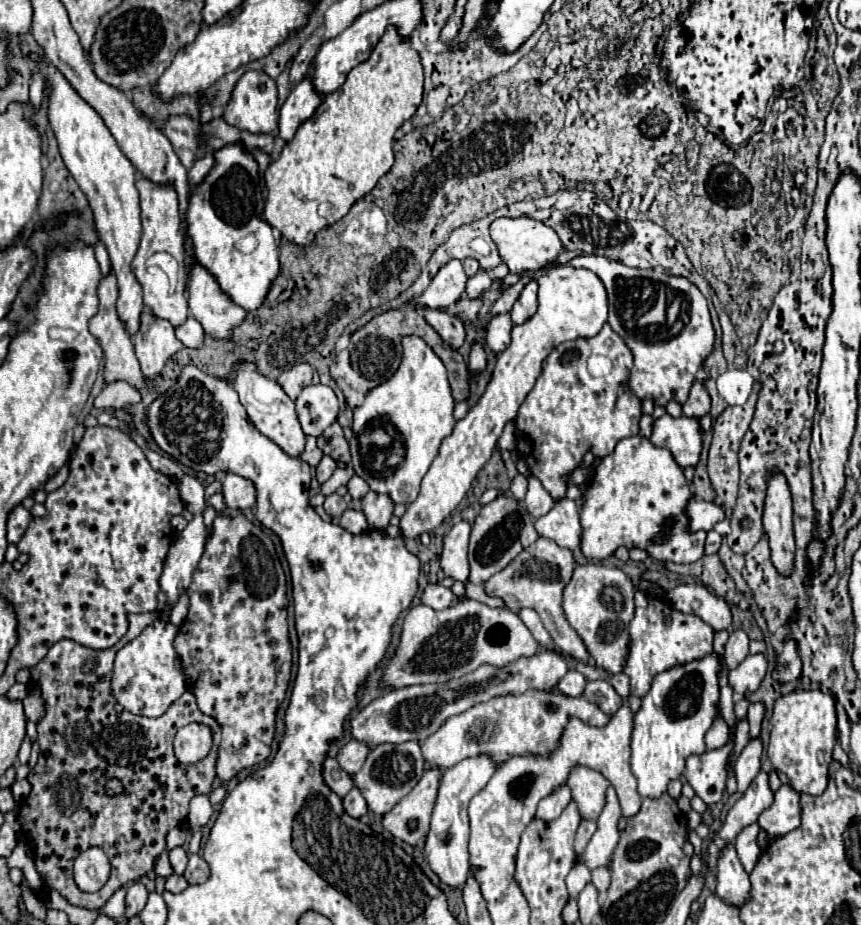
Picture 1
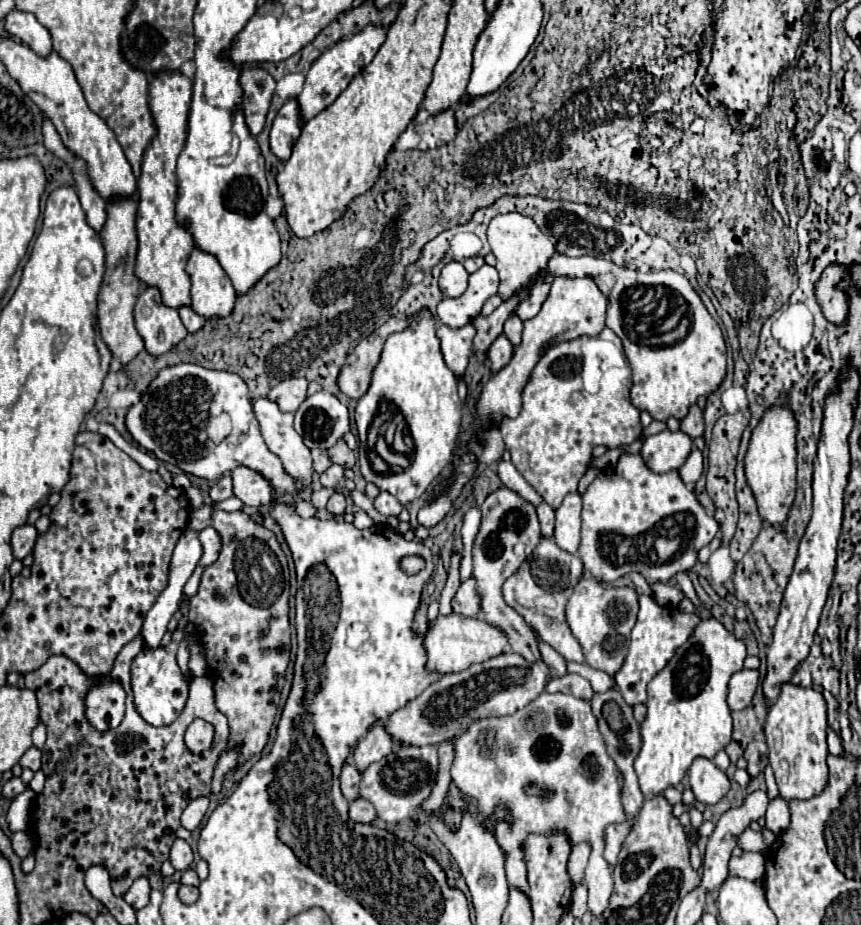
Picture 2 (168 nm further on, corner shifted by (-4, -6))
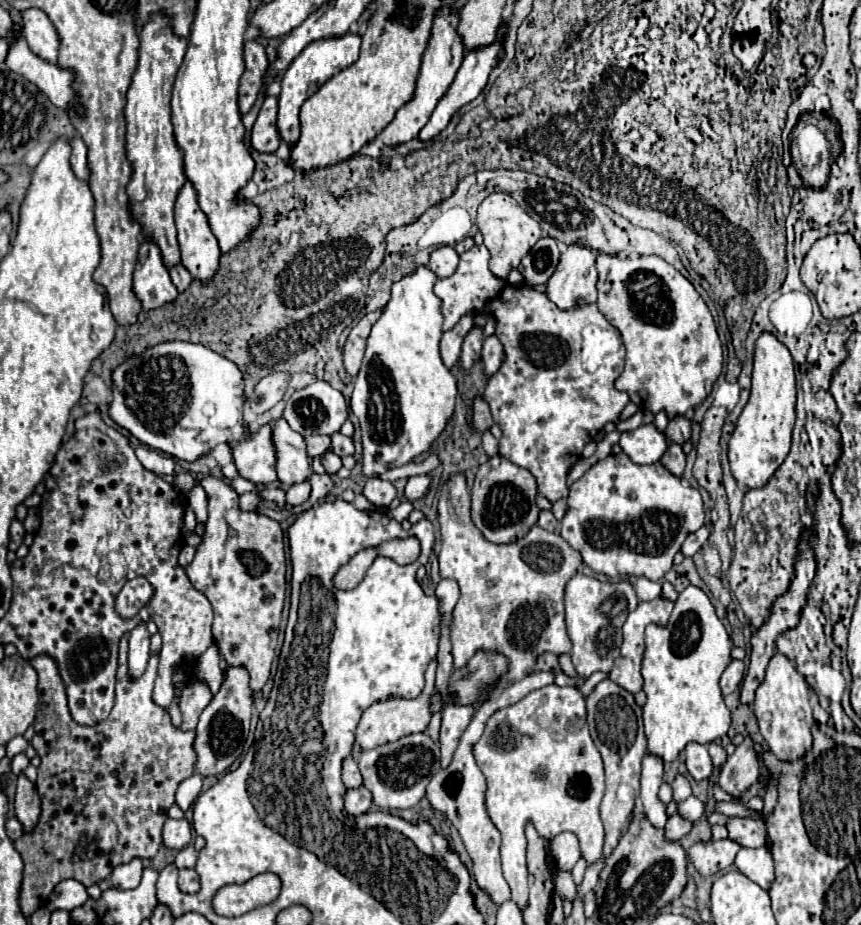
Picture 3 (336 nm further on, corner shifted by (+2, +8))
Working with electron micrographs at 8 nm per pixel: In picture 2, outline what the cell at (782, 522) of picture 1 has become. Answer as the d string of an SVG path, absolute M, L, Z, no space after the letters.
M787 404L771 406L765 410L763 418L755 426L743 460L745 478L757 500L759 516L773 526L783 526L795 498L795 474L797 474L795 436L797 436L797 422L795 414L791 414L791 408Z

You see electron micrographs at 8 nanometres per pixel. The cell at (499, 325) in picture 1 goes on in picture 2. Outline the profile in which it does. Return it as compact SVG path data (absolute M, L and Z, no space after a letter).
M499 336L499 338L491 344L487 356L489 356L489 362L491 362L491 372L497 374L497 372L499 372L503 366L507 366L507 362L511 360L511 356L513 356L513 346L509 344L509 340L507 340L505 336Z

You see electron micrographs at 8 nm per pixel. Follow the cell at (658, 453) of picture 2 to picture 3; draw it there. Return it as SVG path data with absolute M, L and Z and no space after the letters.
M643 424L633 432L623 432L619 446L635 464L655 464L669 448L669 438L655 424Z

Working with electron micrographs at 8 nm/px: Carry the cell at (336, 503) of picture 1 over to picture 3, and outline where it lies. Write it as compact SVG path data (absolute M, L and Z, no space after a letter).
M313 474L309 478L309 482L311 482L311 488L313 488L311 490L311 498L315 498L315 500L325 498L331 492L331 488L333 488L333 480L329 478L329 474L323 474L323 476Z

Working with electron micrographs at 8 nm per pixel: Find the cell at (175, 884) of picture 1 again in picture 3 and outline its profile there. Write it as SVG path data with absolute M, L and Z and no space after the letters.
M179 870L179 890L189 894L199 890L199 876L195 870Z

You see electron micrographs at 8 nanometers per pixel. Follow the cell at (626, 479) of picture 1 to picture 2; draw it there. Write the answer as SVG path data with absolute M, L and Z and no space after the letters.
M623 454L613 470L603 470L583 494L581 544L577 556L587 572L599 582L615 582L629 572L639 572L649 584L669 582L677 572L687 572L697 562L697 552L713 540L719 530L715 518L705 514L695 494L683 484L677 470L667 474L651 472L639 454Z

